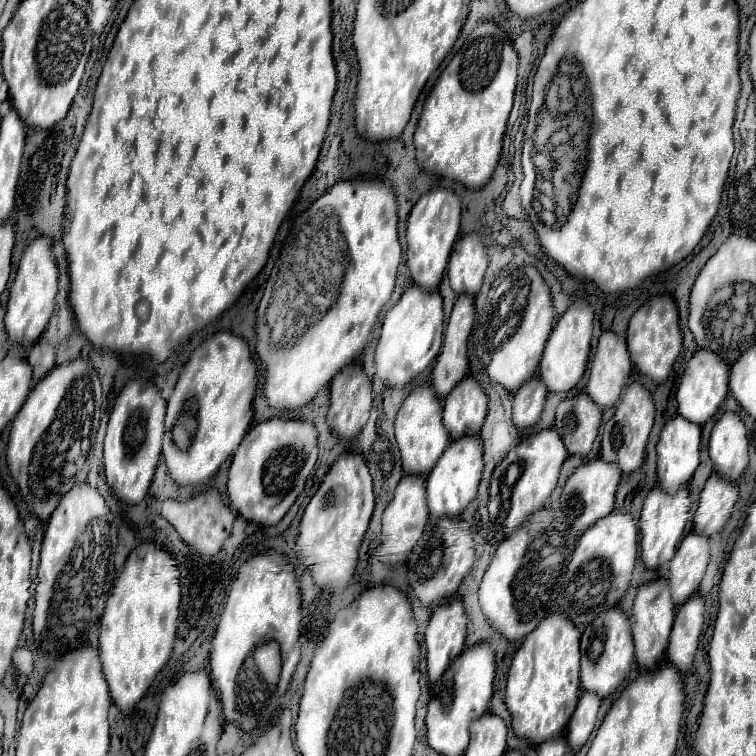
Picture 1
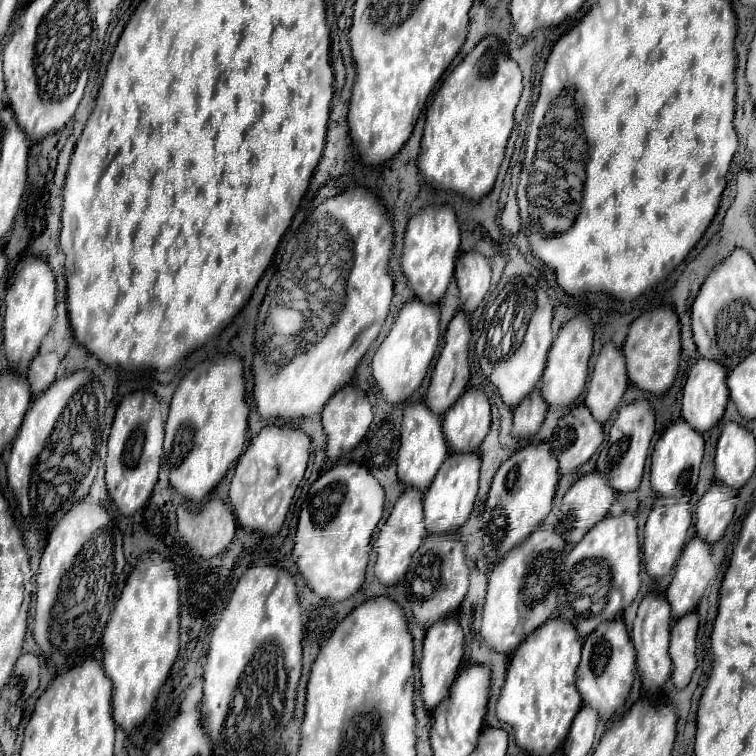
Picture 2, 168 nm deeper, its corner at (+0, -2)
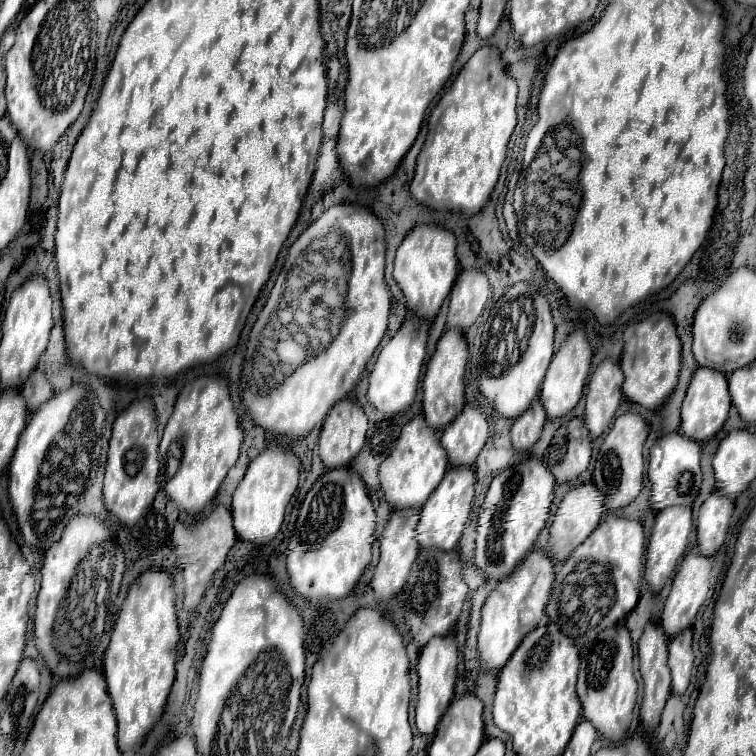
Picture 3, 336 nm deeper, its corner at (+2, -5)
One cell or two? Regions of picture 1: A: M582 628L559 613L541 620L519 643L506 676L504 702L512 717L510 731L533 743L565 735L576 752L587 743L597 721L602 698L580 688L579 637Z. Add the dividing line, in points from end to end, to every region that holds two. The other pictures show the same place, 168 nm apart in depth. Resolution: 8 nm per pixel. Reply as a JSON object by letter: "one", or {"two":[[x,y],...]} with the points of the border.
{"A":{"two":[[581,690],[577,704],[564,730],[565,734]]}}

